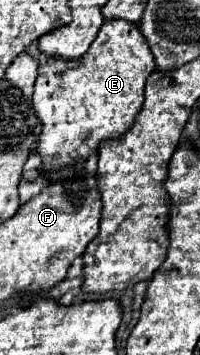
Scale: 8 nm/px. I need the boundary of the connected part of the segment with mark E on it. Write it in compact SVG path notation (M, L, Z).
M105 21L89 51L81 59L53 59L39 65L33 91L33 109L43 123L39 155L45 173L61 165L87 159L103 139L115 139L133 125L143 105L143 87L155 71L155 59L135 23Z

